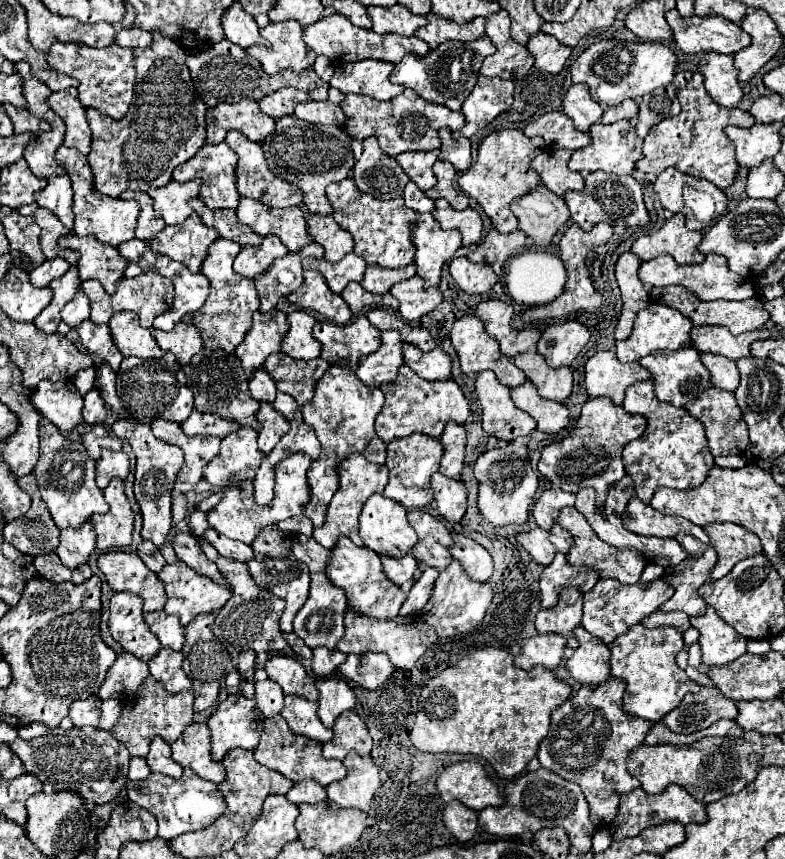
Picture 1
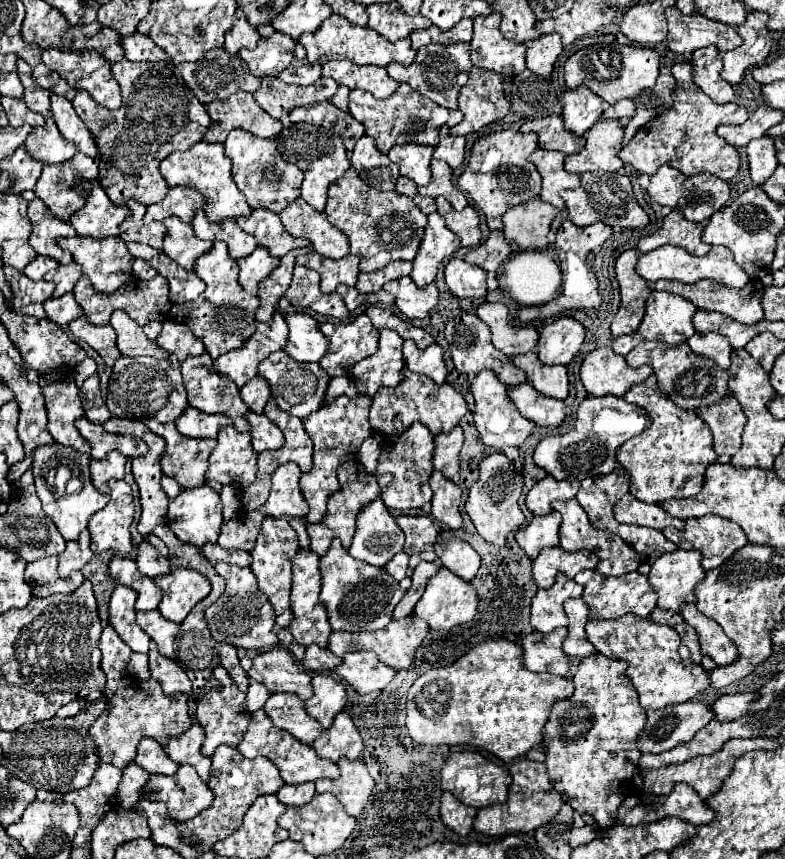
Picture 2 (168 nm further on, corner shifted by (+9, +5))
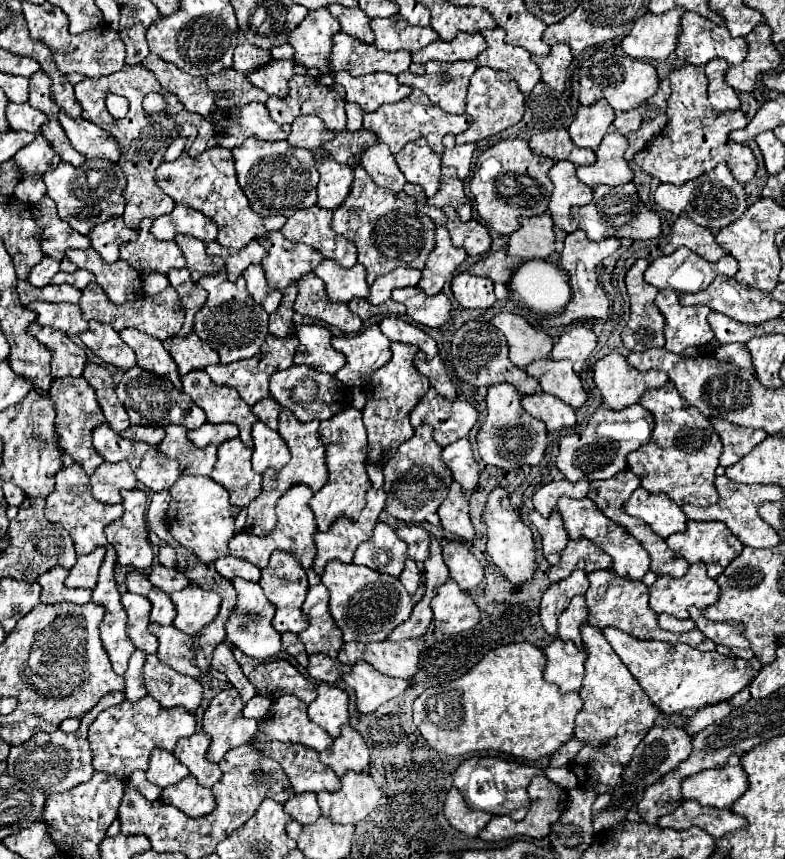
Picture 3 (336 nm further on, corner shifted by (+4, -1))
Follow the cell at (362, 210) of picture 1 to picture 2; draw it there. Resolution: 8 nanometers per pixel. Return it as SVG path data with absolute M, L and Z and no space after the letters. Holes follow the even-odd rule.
M354 167L330 185L324 213L328 221L350 239L350 251L362 257L360 271L378 271L396 259L412 261L426 227L426 215L410 197L396 191L376 191L368 187Z

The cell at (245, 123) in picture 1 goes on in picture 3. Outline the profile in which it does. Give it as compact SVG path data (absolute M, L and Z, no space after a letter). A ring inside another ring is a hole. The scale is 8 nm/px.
M249 103L237 111L215 111L211 113L215 125L215 141L219 147L235 149L249 137L263 141L277 141L289 135L289 125L271 121L263 103Z

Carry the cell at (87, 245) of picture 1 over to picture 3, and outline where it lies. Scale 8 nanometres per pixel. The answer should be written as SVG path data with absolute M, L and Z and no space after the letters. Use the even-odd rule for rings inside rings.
M69 249L67 257L77 267L91 271L113 303L125 303L133 301L135 297L143 297L141 275L127 261L117 259L115 263L105 263L93 249Z

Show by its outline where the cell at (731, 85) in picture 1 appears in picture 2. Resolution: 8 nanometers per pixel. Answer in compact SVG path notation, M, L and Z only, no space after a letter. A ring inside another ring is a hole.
M716 47L698 49L692 53L694 65L694 83L714 101L714 103L730 103L736 101L734 87L720 77L722 57Z

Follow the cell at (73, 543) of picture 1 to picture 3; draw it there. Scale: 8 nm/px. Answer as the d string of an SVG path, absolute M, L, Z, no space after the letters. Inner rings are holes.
M97 547L89 555L79 555L77 563L69 571L69 577L65 579L65 585L93 589L97 585L97 575L99 575L99 567L103 563L103 557L105 557L103 547Z

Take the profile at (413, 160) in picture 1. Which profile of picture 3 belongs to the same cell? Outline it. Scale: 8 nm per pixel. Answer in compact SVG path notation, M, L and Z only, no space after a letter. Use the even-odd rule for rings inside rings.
M411 141L407 143L399 155L395 155L399 169L403 171L409 183L421 185L427 197L439 191L439 171L441 171L441 155L435 153L427 141Z

